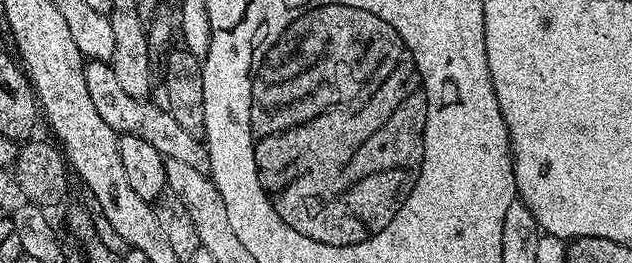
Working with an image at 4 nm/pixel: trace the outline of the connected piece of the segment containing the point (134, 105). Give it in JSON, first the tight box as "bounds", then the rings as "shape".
{"bounds":[84,60,210,174],"shape":[[[89,60],[84,66],[85,80],[88,93],[91,94],[92,103],[96,111],[109,127],[118,134],[141,137],[148,144],[155,146],[163,158],[172,158],[183,161],[192,168],[209,174],[210,158],[207,155],[205,144],[197,137],[187,133],[181,128],[175,117],[169,113],[167,108],[156,106],[151,100],[138,99],[129,95],[119,84],[114,68],[105,60]]]}

